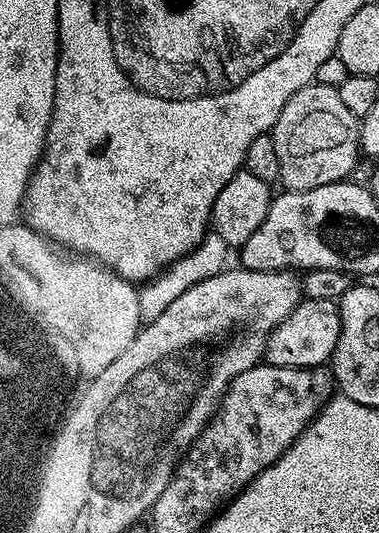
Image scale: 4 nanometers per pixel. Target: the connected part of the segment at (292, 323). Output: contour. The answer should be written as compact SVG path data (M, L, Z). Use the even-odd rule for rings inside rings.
M304 299L269 335L265 354L266 364L294 369L326 366L337 347L337 335L341 335L338 304L329 299Z

